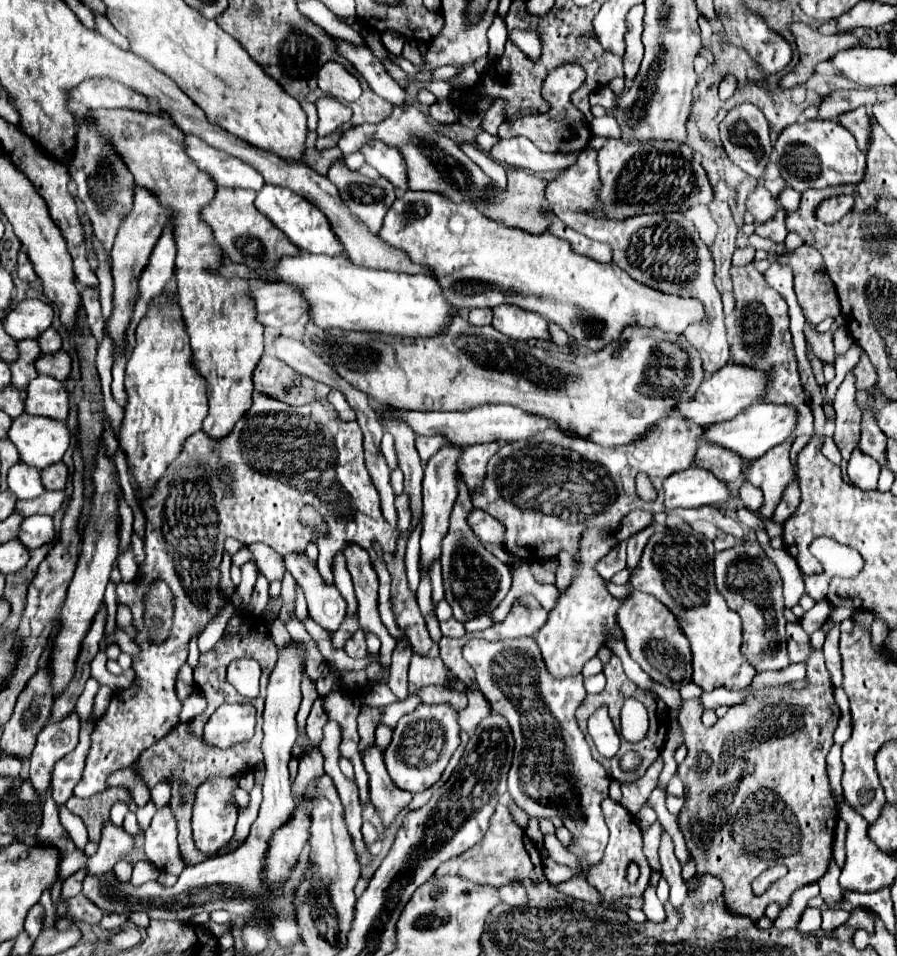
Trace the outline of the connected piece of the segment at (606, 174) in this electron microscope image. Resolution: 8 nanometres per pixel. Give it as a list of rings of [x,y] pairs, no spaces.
[[[608,139],[598,151],[600,163],[600,203],[608,217],[626,219],[640,213],[674,213],[690,205],[694,193],[704,191],[704,205],[714,201],[710,179],[700,163],[696,163],[684,143],[678,141],[634,141],[624,143]]]

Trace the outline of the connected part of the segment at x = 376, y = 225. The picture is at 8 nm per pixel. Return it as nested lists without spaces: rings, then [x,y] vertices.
[[[336,163],[328,171],[328,179],[340,189],[346,207],[356,217],[360,217],[374,235],[378,235],[382,221],[396,197],[394,185],[390,185],[390,181],[386,181],[384,177],[362,177],[340,163]]]

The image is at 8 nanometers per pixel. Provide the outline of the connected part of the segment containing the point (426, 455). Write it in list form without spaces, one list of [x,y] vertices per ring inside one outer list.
[[[416,437],[416,449],[422,457],[422,463],[426,463],[436,451],[438,447],[442,447],[442,439],[434,437],[434,439],[426,439],[426,437]]]

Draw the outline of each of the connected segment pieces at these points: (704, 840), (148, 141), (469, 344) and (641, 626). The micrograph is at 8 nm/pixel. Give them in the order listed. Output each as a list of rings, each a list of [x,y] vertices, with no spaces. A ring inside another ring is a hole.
[[[798,623],[786,625],[788,635],[788,657],[790,663],[806,663],[806,687],[796,691],[790,685],[768,685],[750,689],[744,703],[732,705],[728,713],[716,721],[714,727],[706,729],[700,715],[694,711],[694,701],[686,701],[678,725],[682,731],[688,755],[678,765],[678,777],[684,783],[684,809],[678,817],[680,829],[686,837],[686,847],[696,859],[697,873],[692,879],[688,892],[696,887],[696,877],[712,873],[724,883],[726,907],[736,915],[746,915],[752,921],[759,921],[770,903],[784,905],[792,891],[802,885],[816,883],[830,865],[834,827],[840,817],[838,803],[832,795],[832,787],[826,773],[826,755],[832,747],[832,733],[840,719],[840,709],[834,701],[834,685],[830,673],[824,665],[822,649],[814,649],[810,637]],[[770,707],[778,707],[778,721]],[[738,747],[750,747],[742,755]],[[772,865],[786,865],[788,875],[772,883],[770,891],[756,897],[752,895],[750,881],[760,875],[760,871]]]
[[[88,109],[86,115],[96,119],[100,135],[110,139],[122,153],[136,185],[150,189],[162,205],[172,209],[170,221],[174,225],[174,241],[178,249],[174,281],[178,285],[182,315],[194,351],[194,367],[208,385],[210,411],[202,429],[206,429],[210,437],[220,439],[232,431],[238,417],[242,417],[252,405],[252,371],[264,353],[264,325],[258,325],[254,305],[242,297],[242,293],[250,289],[246,281],[222,281],[220,277],[214,277],[214,269],[218,269],[218,253],[222,253],[222,249],[214,241],[212,229],[204,225],[200,209],[214,199],[218,185],[214,185],[210,175],[202,173],[202,169],[186,157],[186,135],[164,113]]]
[[[462,315],[452,321],[448,335],[434,339],[402,339],[386,337],[382,333],[346,333],[336,337],[334,329],[318,329],[306,325],[302,343],[314,349],[342,379],[356,389],[370,395],[380,405],[410,409],[410,411],[454,411],[470,409],[484,403],[506,403],[534,413],[540,417],[554,419],[564,433],[596,441],[604,447],[626,445],[638,441],[654,421],[662,421],[674,413],[678,401],[690,401],[698,385],[704,381],[702,359],[698,351],[678,333],[662,332],[656,328],[640,325],[626,327],[618,341],[608,343],[604,349],[588,355],[564,355],[550,353],[538,347],[528,347],[526,341],[510,339],[498,333],[492,325],[472,327]]]
[[[632,591],[618,609],[618,625],[626,635],[630,657],[652,677],[652,681],[668,687],[680,687],[692,679],[690,641],[682,629],[678,629],[678,619],[656,597]]]

